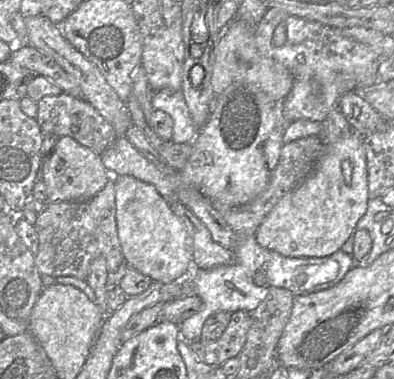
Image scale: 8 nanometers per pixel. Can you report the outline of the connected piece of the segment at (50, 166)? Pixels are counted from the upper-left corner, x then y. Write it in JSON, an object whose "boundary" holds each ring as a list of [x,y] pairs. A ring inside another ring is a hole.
{"boundary":[[[60,137],[53,151],[42,158],[41,179],[46,186],[46,196],[50,202],[87,201],[101,191],[109,181],[101,155],[81,145],[75,139]]]}

